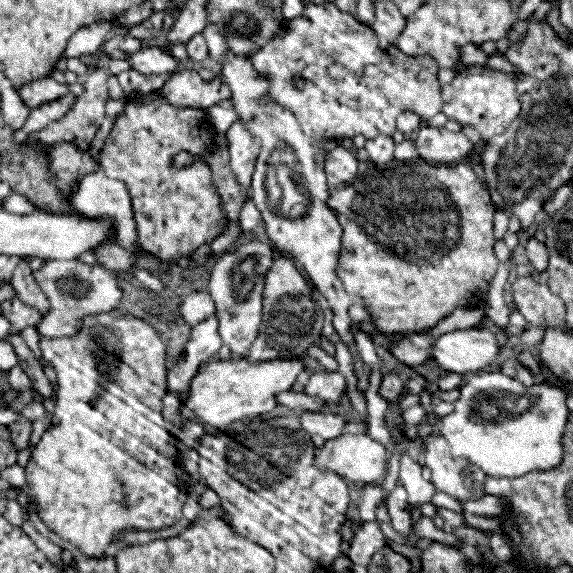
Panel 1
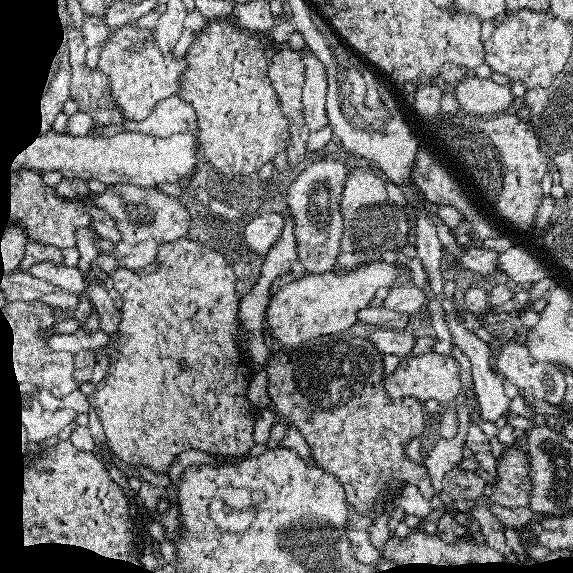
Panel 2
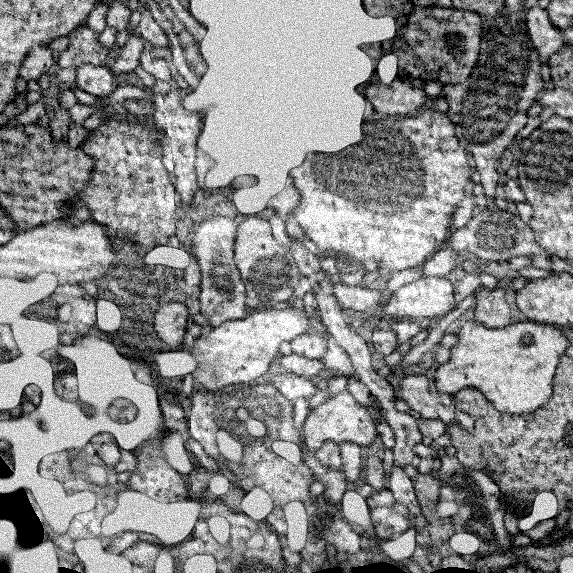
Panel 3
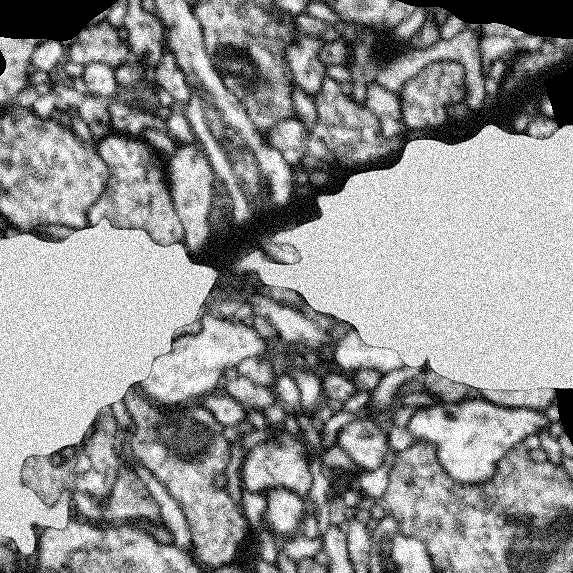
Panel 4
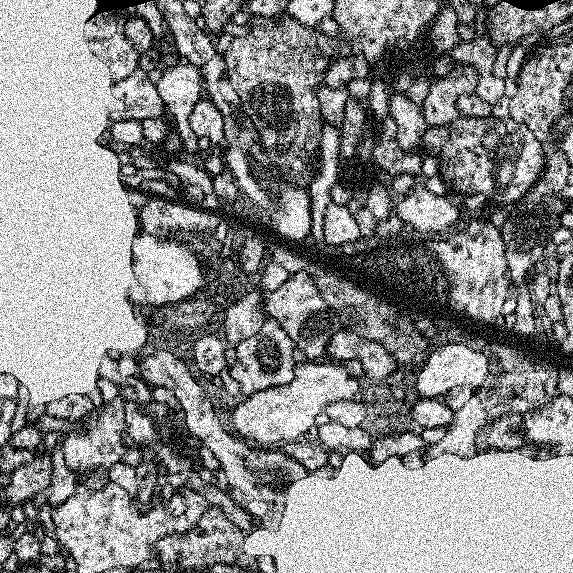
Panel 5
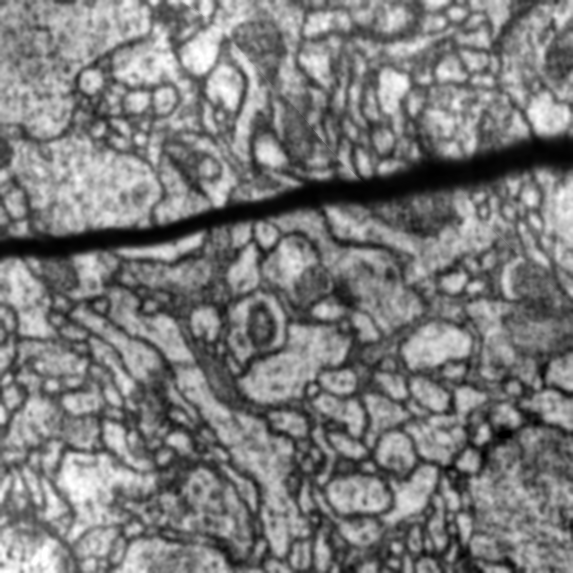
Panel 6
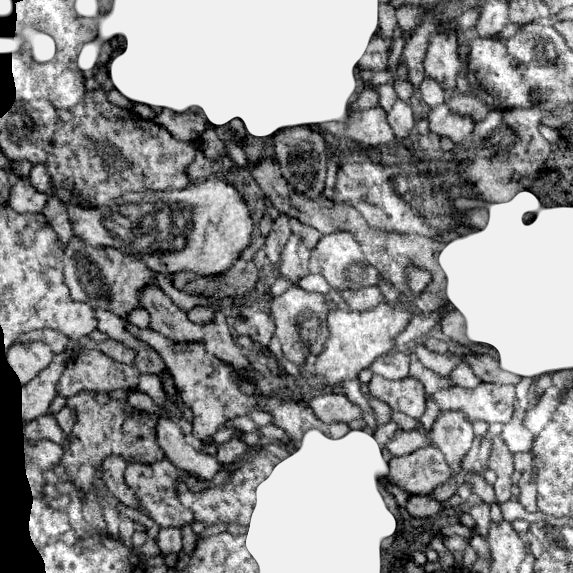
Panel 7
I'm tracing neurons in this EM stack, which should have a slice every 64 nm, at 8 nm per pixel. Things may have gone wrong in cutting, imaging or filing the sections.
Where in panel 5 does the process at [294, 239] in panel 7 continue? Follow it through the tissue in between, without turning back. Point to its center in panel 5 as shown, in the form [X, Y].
[244, 319]

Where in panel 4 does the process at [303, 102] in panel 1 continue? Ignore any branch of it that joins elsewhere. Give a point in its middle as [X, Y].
[348, 141]

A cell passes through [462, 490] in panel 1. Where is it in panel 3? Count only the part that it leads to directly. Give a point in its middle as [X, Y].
[422, 394]

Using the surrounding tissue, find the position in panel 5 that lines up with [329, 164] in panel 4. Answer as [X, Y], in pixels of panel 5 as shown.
[352, 180]

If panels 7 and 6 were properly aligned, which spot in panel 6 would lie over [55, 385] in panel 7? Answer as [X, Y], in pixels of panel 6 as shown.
[2, 365]

